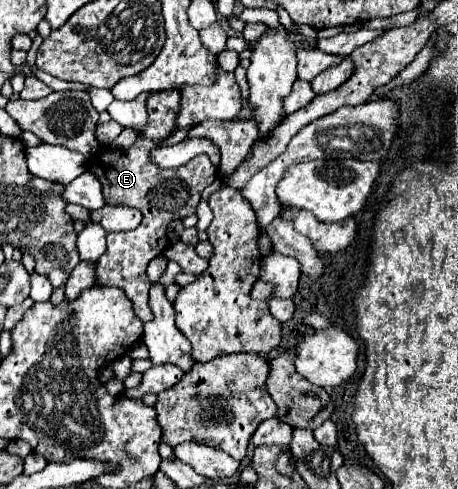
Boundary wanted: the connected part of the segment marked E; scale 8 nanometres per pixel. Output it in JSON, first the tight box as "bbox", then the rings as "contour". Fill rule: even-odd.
{"bbox":[89,91,219,323],"contour":[[[159,91],[153,93],[147,101],[149,123],[143,129],[137,129],[143,137],[127,151],[103,149],[89,161],[89,171],[97,175],[103,183],[103,195],[109,205],[127,205],[143,213],[143,221],[137,229],[125,233],[107,235],[107,251],[97,261],[97,285],[119,287],[133,301],[135,315],[147,323],[153,319],[149,307],[149,287],[151,279],[147,277],[147,263],[161,255],[168,245],[167,225],[173,219],[183,219],[197,213],[201,193],[219,177],[219,169],[209,161],[209,155],[197,155],[187,165],[177,169],[159,169],[149,161],[149,151],[161,147],[161,141],[175,131],[175,111],[179,109],[179,91]]]}

